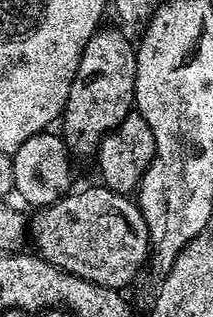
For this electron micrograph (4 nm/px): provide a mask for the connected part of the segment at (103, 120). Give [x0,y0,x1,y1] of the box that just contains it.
[61,29,137,157]

